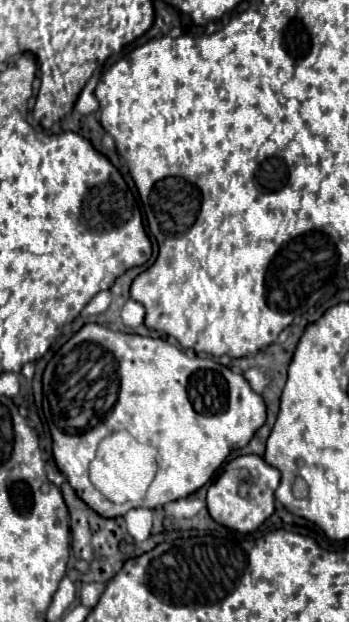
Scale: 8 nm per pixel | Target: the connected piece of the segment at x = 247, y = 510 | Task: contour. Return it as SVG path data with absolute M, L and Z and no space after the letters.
M242 455L226 463L220 477L208 487L208 511L214 521L220 525L240 531L252 533L256 531L276 509L274 493L280 485L280 471L268 465L260 455Z

